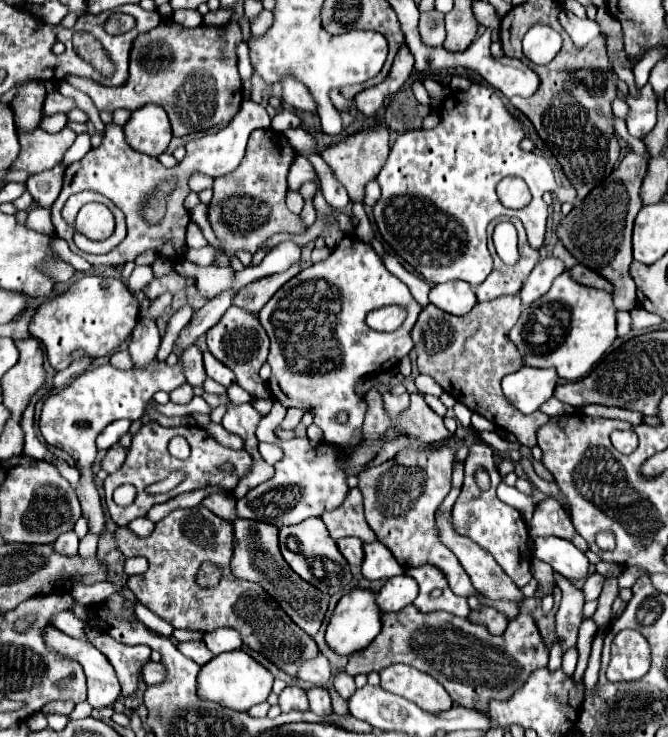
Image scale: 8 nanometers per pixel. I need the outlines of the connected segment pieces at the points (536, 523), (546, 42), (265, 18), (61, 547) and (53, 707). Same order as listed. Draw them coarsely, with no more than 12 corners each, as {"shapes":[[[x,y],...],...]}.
{"shapes":[[[547,497],[535,507],[531,537],[577,535],[565,509]],[[533,25],[525,39],[525,55],[547,65],[563,39],[547,25]],[[263,11],[251,21],[251,33],[263,35],[273,23],[273,13]],[[75,531],[63,533],[53,543],[57,553],[73,557],[77,553]],[[71,701],[47,703],[41,711],[45,715],[69,715],[73,711]]]}

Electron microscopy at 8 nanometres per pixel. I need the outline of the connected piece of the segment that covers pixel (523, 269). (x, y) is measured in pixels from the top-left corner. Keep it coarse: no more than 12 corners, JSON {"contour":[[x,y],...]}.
{"contour":[[496,218],[487,227],[487,246],[495,259],[491,275],[475,289],[477,301],[517,295],[539,253],[513,267],[499,259],[492,240]]}

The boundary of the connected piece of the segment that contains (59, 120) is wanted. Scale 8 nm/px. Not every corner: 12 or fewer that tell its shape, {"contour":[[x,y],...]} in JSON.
{"contour":[[61,113],[43,117],[39,127],[47,133],[59,133],[67,125]]}

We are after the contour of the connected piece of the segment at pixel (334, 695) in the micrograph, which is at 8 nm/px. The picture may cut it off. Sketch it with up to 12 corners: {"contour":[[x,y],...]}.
{"contour":[[329,687],[333,699],[334,713],[347,715],[347,701],[339,697],[333,687]]}

